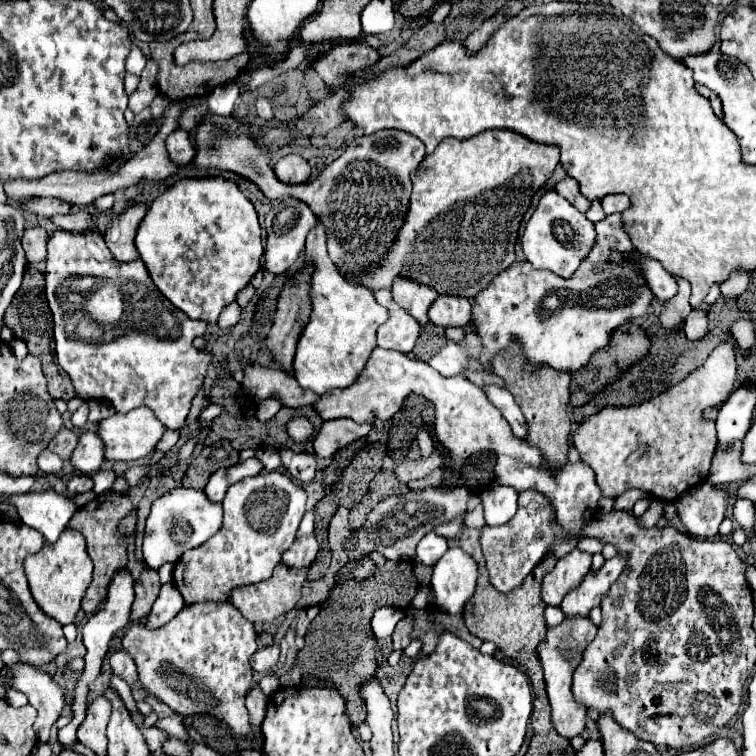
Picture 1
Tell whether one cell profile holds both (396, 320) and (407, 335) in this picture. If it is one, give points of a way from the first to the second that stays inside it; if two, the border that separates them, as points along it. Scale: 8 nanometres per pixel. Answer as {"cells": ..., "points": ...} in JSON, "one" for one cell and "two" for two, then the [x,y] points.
{"cells":"one","points":[[403,326]]}

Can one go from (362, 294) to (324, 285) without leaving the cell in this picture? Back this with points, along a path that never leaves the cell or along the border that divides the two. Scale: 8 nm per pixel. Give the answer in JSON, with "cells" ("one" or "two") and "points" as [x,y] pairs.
{"cells":"one","points":[[342,289]]}

